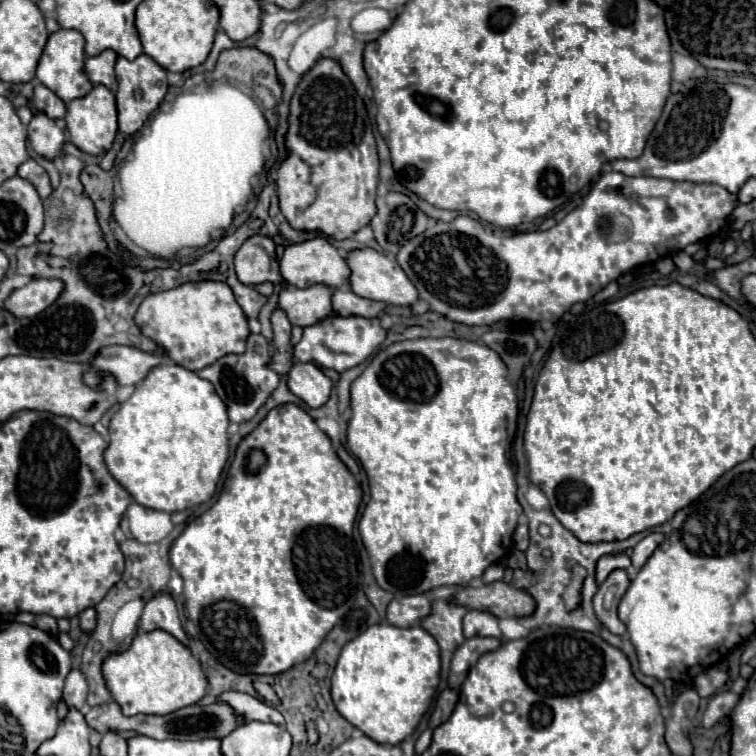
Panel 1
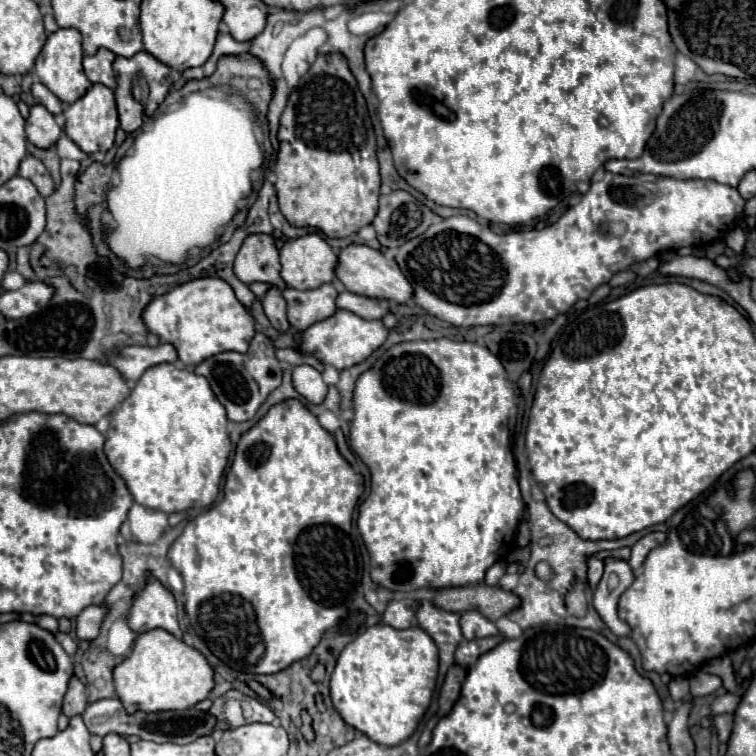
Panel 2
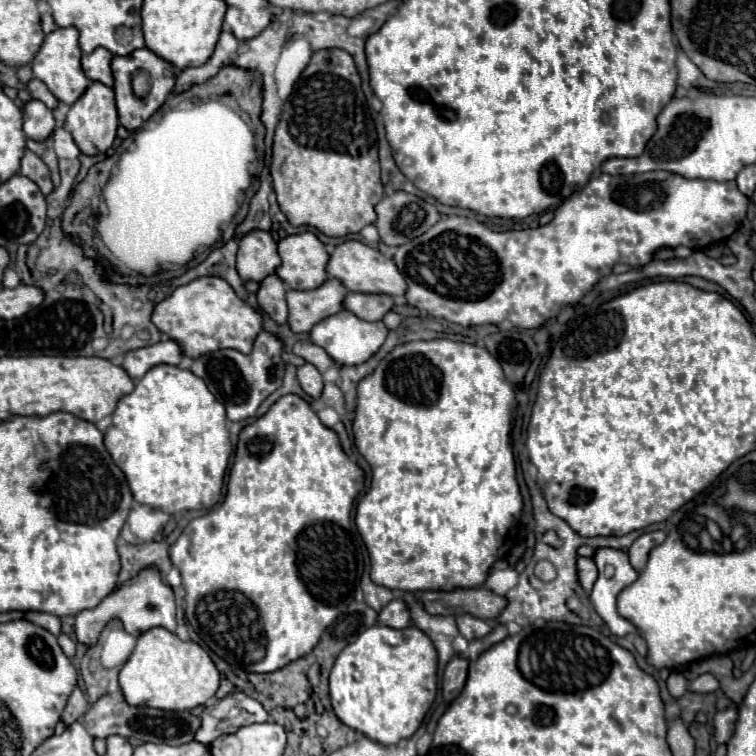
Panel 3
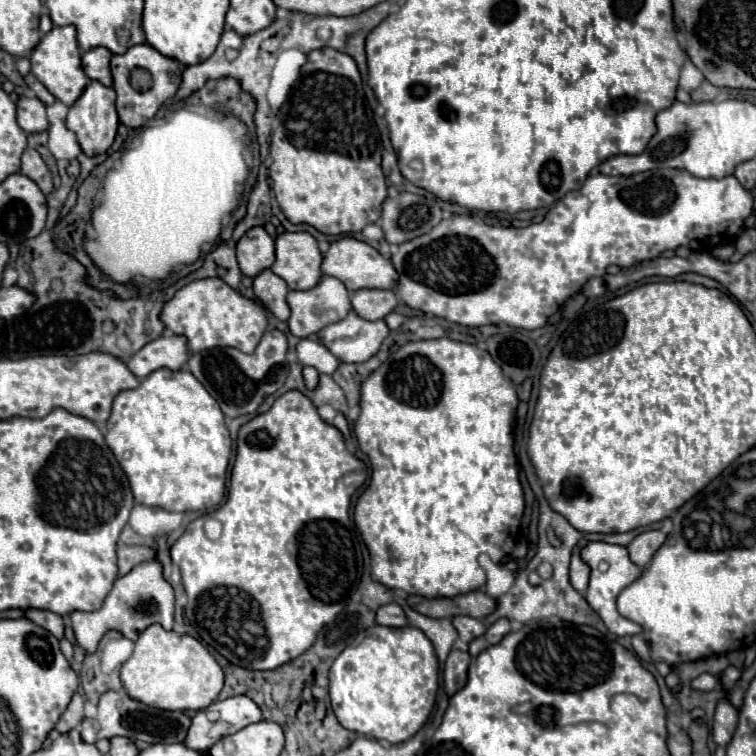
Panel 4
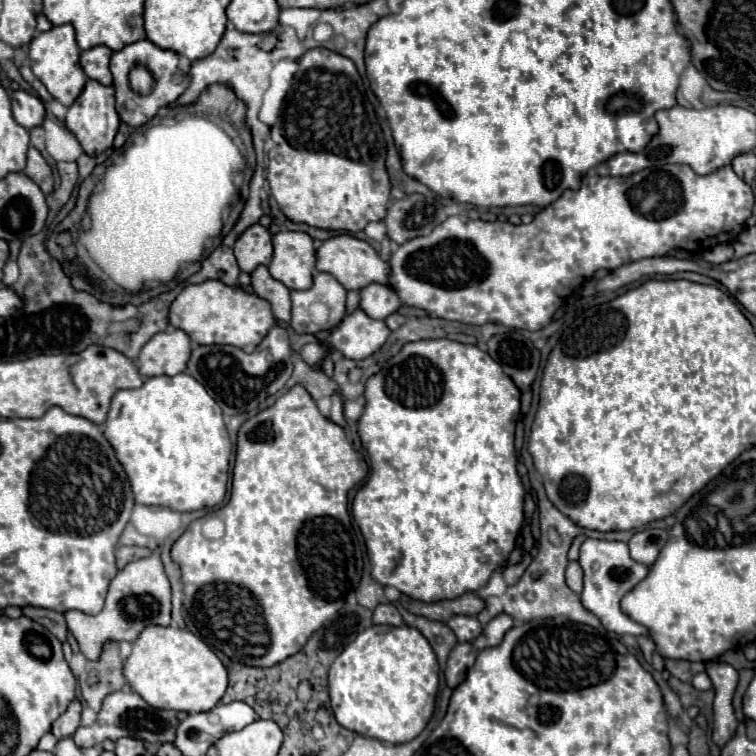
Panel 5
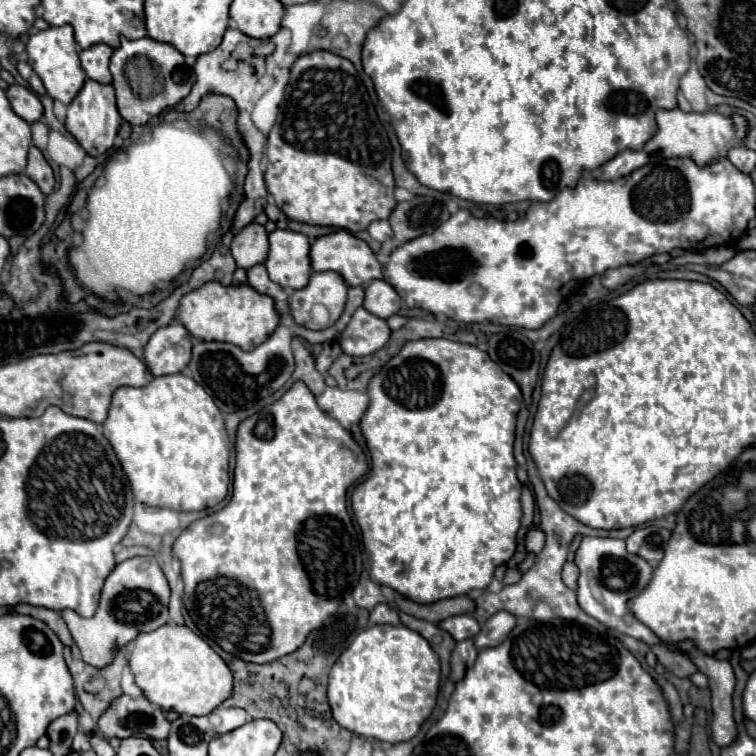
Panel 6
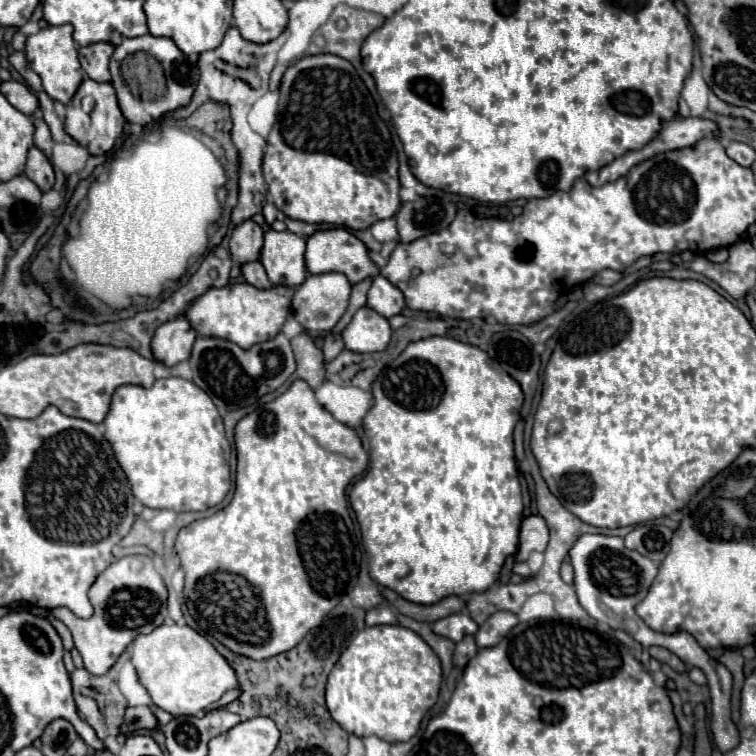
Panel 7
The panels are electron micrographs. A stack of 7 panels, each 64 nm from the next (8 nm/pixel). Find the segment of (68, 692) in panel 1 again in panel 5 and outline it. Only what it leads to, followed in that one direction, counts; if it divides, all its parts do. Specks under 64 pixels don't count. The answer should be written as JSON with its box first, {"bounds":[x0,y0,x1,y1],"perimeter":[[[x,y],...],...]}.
{"bounds":[52,700,82,740],"perimeter":[[[78,700],[70,702],[68,710],[52,724],[52,734],[62,740],[64,736],[72,736],[76,732],[76,728],[80,726],[80,712],[82,712],[82,704]]]}

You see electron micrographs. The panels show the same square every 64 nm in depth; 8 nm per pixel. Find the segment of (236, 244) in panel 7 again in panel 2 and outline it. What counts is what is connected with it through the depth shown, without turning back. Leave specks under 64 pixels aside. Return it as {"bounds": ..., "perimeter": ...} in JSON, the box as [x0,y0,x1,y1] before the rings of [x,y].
{"bounds":[234,234,286,290],"perimeter":[[[252,234],[244,240],[234,260],[234,274],[244,284],[268,282],[280,290],[286,288],[286,282],[280,276],[278,248],[268,234]]]}

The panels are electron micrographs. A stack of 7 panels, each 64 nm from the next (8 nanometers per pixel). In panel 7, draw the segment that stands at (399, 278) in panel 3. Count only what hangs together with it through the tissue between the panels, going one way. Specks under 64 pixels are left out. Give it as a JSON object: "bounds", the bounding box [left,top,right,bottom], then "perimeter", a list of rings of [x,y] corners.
{"bounds":[306,228,380,284],"perimeter":[[[332,228],[332,230],[322,230],[316,232],[308,238],[308,248],[306,248],[306,260],[308,260],[308,272],[310,274],[324,274],[324,272],[342,272],[346,274],[350,284],[358,284],[366,278],[374,278],[380,274],[378,266],[370,260],[368,248],[364,246],[362,240],[358,240],[354,234],[350,234],[344,228]]]}

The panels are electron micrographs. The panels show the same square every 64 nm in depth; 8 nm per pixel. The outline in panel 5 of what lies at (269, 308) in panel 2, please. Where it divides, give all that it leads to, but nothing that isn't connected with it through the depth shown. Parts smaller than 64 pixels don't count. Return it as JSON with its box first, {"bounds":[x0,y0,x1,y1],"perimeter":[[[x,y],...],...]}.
{"bounds":[252,266,290,320],"perimeter":[[[258,266],[252,272],[252,288],[256,296],[272,306],[276,320],[290,320],[290,290],[280,280],[274,280],[266,266]]]}

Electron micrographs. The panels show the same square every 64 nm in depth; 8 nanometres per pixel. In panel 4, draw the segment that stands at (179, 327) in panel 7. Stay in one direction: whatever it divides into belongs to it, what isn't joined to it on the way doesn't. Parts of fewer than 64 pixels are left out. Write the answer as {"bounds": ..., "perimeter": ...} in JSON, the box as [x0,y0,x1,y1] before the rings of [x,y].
{"bounds":[126,334,190,378],"perimeter":[[[166,334],[148,342],[126,362],[126,366],[136,378],[144,378],[148,376],[148,372],[154,372],[156,368],[180,370],[182,364],[188,360],[188,356],[190,352],[184,336]]]}

